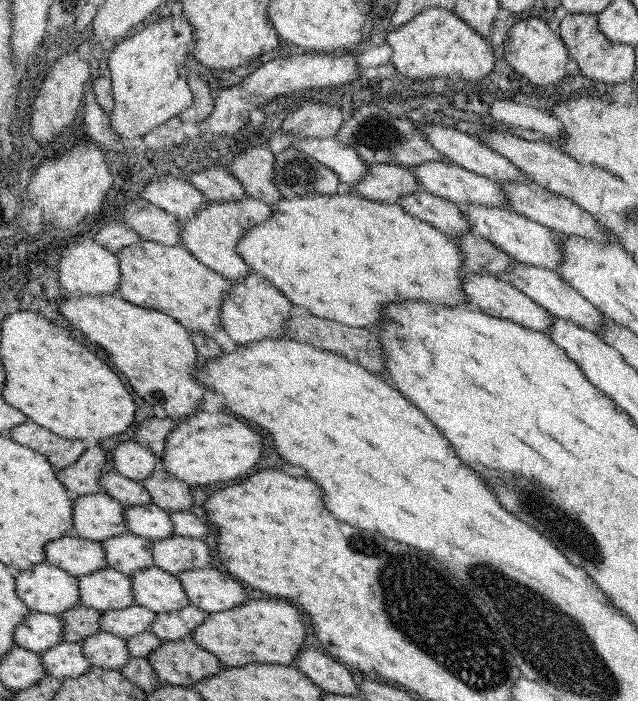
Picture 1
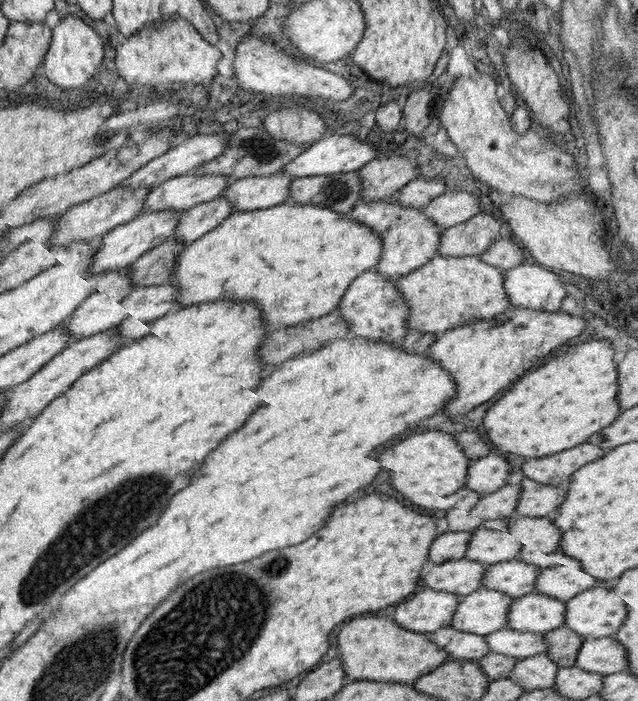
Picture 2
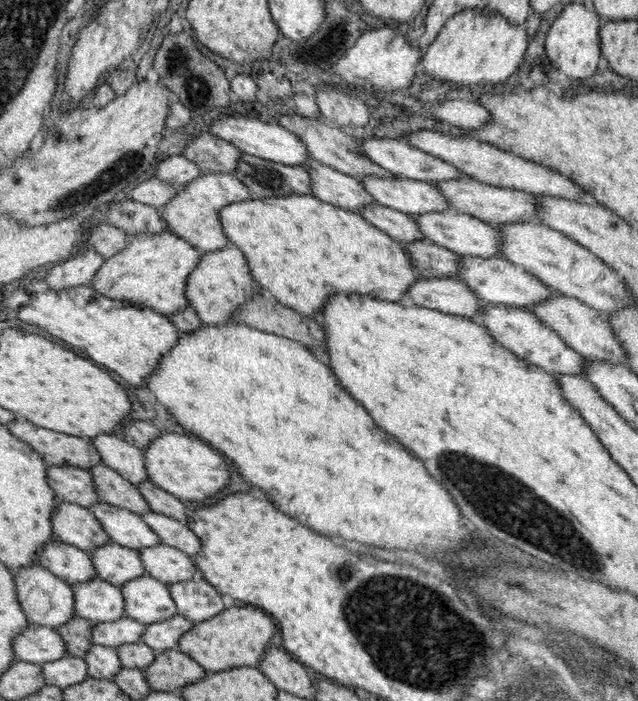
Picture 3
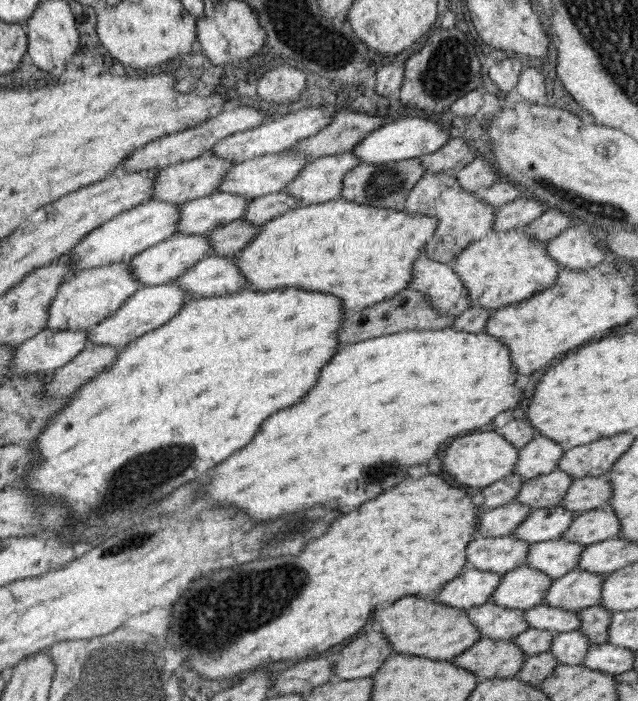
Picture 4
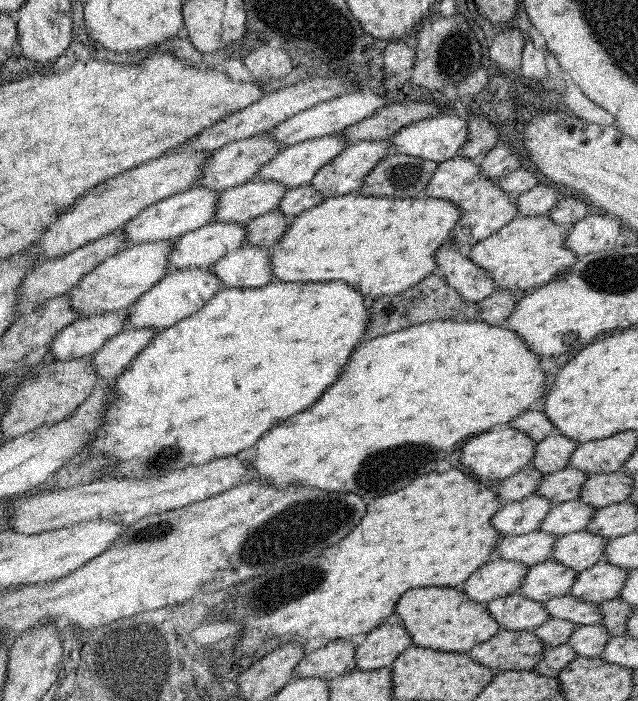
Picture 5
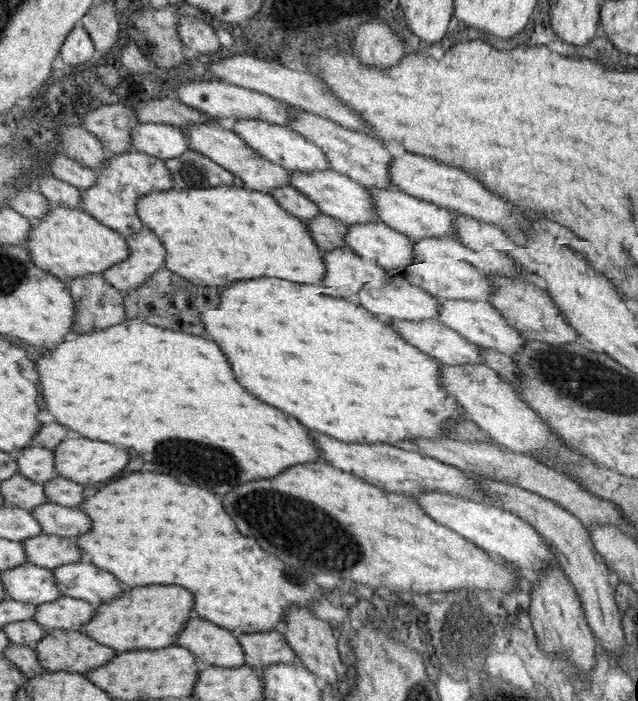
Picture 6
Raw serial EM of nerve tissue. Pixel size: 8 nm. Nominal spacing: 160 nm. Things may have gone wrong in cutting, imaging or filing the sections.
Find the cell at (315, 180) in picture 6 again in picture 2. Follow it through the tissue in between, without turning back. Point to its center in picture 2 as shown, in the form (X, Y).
(120, 247)

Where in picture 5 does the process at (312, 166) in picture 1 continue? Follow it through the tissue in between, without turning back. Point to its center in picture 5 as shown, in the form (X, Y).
(396, 175)

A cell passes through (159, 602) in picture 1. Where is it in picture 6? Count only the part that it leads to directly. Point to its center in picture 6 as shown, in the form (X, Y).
(29, 583)

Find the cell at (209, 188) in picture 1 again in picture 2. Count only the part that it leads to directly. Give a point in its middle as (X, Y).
(416, 194)

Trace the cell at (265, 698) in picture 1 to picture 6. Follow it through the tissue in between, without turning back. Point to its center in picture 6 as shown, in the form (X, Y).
(168, 674)

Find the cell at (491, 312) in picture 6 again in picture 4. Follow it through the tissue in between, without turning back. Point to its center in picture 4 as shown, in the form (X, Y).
(49, 349)

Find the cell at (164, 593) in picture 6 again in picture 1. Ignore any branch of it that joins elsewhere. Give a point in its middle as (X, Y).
(266, 630)

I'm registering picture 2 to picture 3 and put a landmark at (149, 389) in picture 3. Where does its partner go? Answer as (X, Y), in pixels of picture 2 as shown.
(480, 395)

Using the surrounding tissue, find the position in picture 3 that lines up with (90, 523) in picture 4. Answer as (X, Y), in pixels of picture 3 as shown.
(539, 528)

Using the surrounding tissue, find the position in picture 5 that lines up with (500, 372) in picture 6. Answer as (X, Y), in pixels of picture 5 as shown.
(104, 366)

